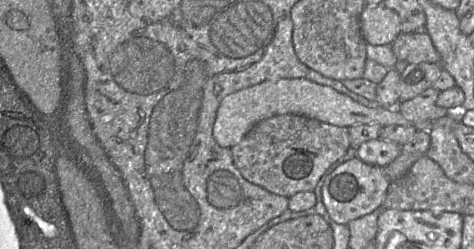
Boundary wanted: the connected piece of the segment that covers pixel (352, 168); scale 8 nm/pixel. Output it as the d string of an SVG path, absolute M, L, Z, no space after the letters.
M356 156L341 164L328 176L322 187L322 201L333 221L348 224L380 209L390 183L384 167L367 164Z

